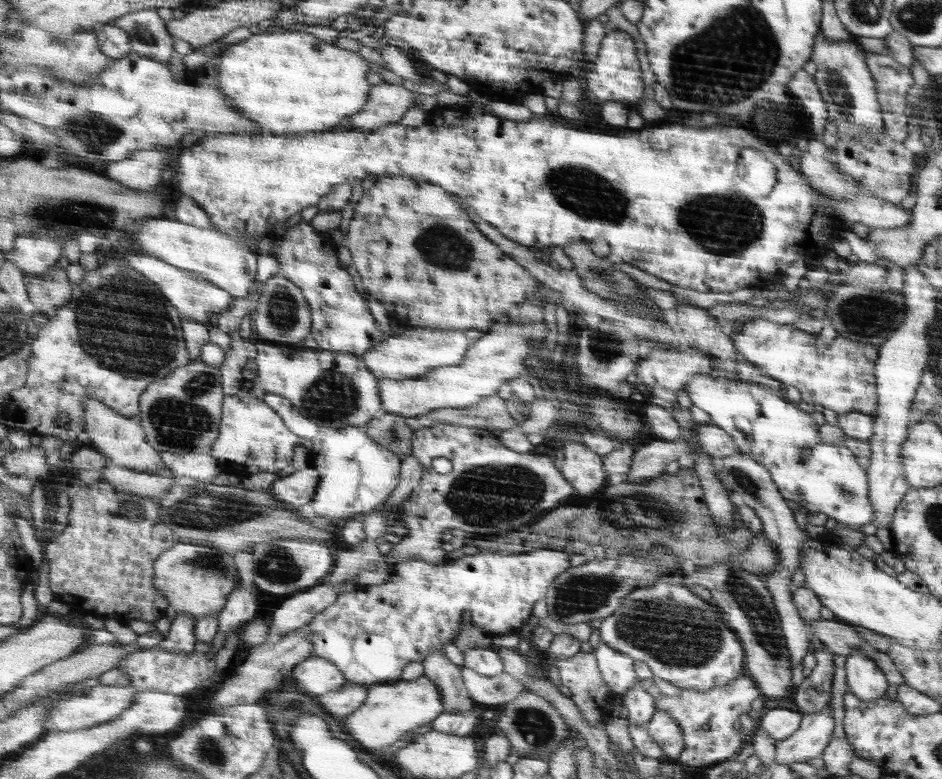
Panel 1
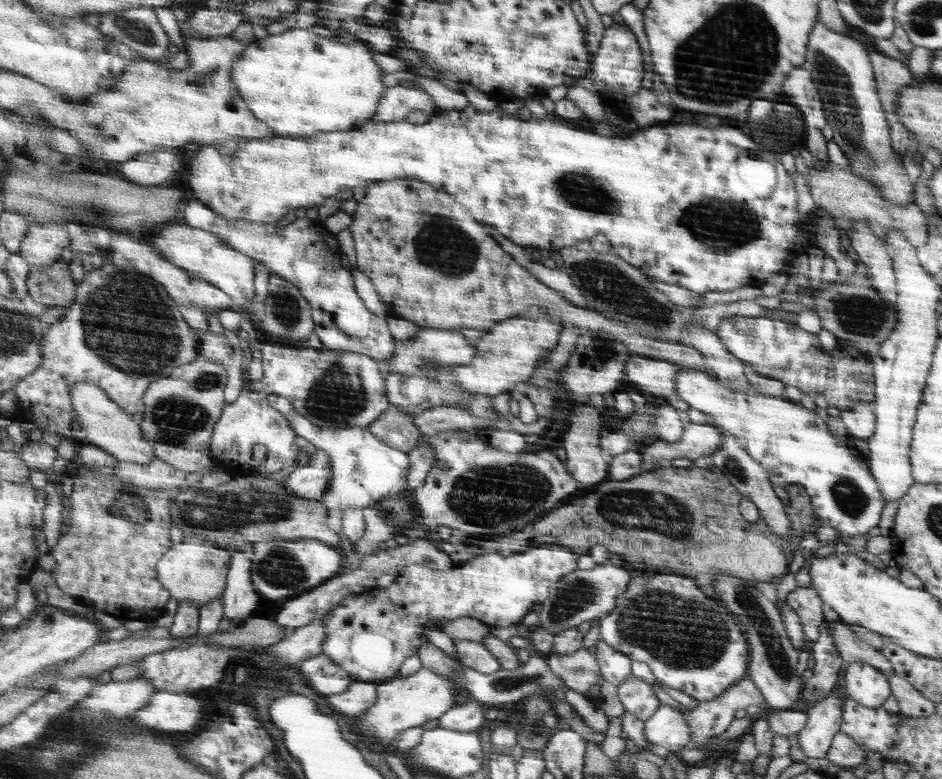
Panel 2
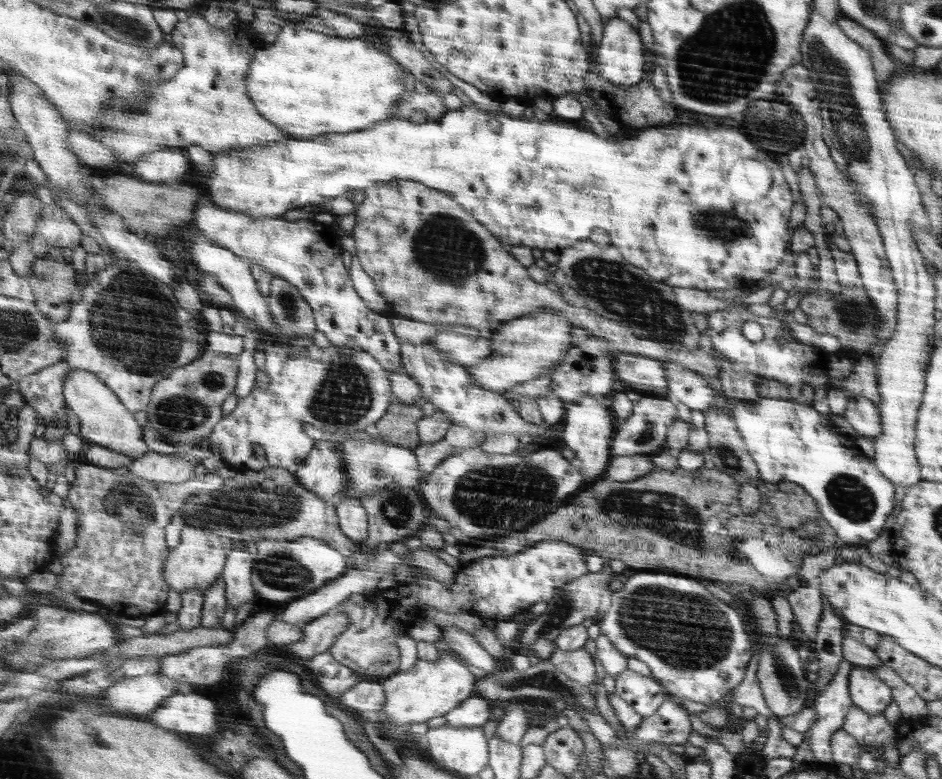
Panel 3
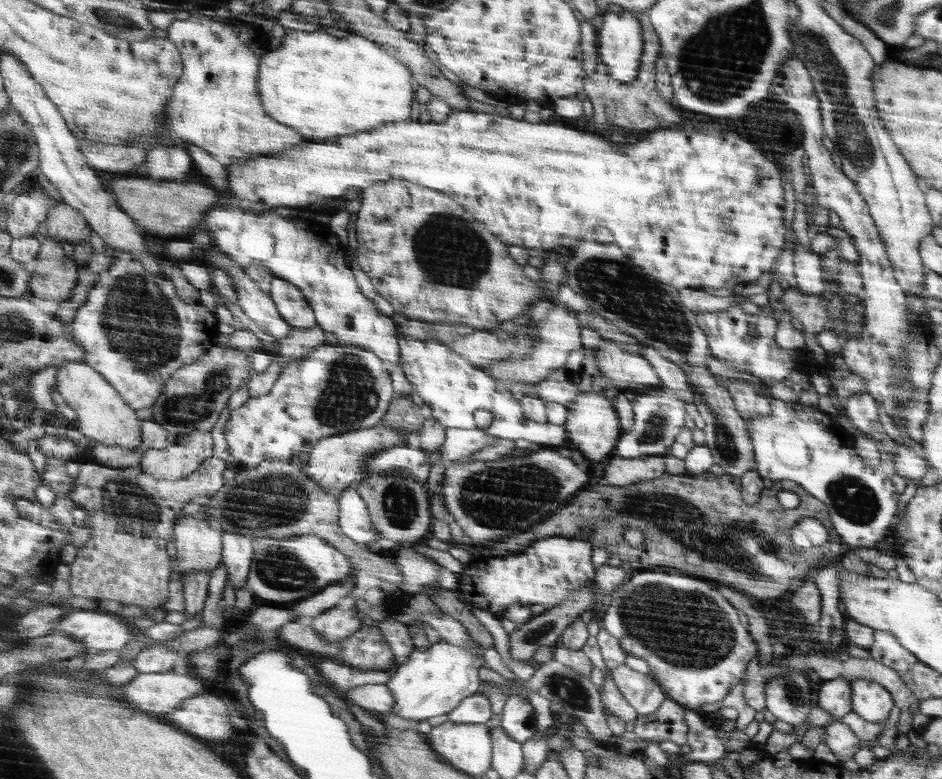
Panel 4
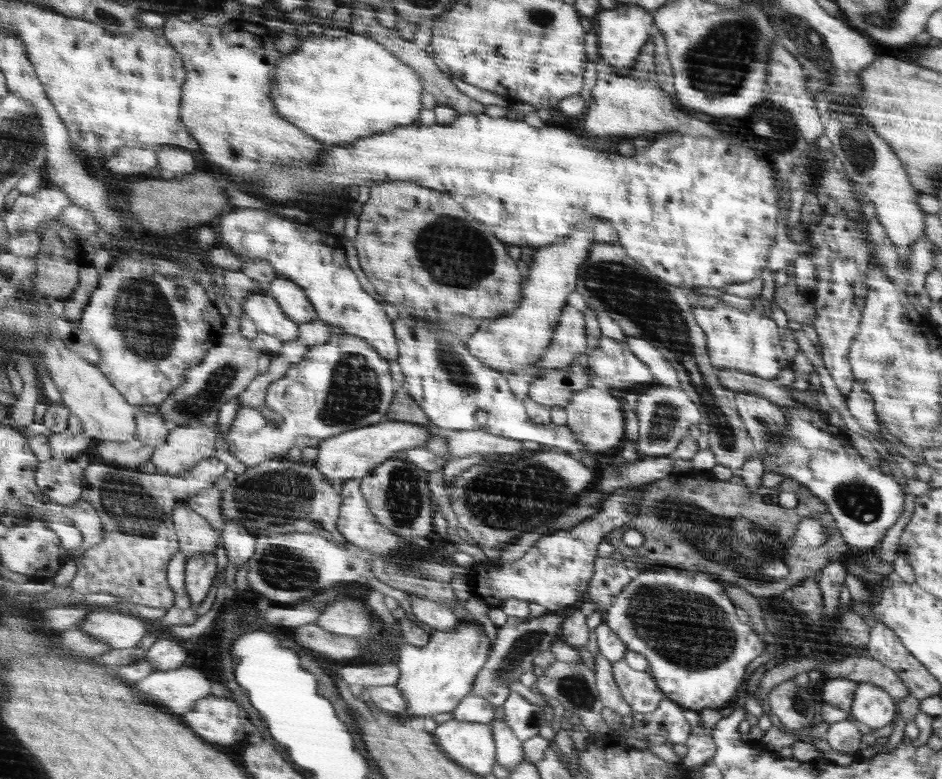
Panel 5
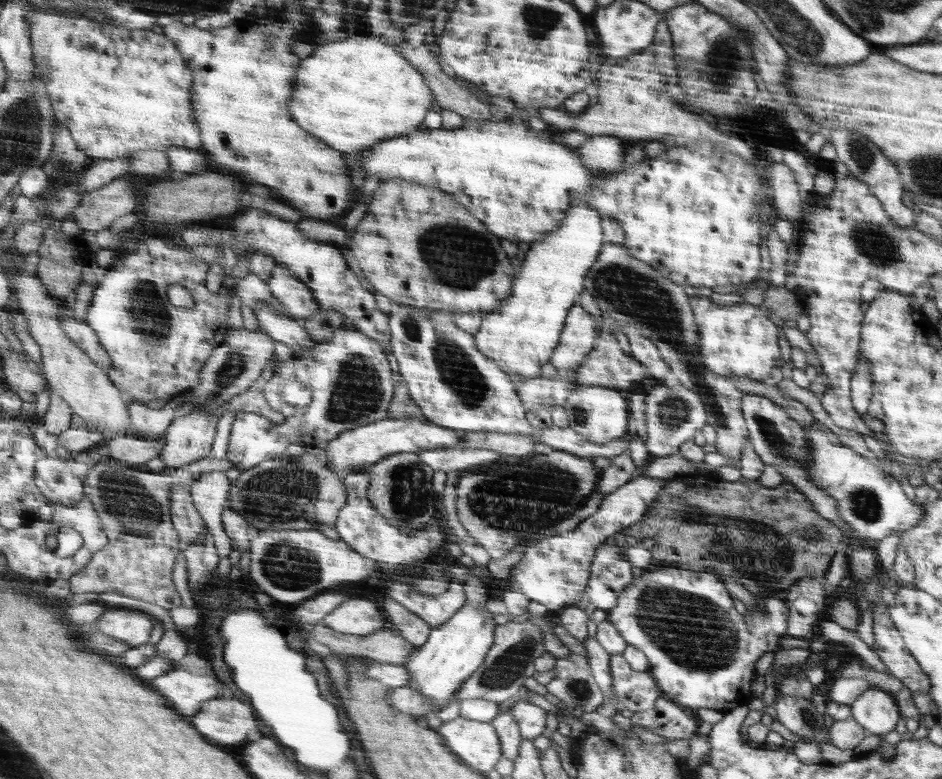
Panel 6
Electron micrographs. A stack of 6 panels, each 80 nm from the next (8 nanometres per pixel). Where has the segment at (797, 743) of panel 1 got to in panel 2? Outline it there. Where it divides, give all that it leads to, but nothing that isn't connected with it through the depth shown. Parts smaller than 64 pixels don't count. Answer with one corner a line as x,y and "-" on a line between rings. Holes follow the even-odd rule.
832,689
830,694
810,707
804,729
798,733
798,744
805,756
825,758
831,742
841,733
845,700

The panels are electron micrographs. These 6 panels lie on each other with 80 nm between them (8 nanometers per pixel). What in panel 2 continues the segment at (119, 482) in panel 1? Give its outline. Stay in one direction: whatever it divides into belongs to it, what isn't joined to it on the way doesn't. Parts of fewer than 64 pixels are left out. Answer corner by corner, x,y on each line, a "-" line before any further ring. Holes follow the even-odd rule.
159,457
154,458
152,464
120,462
114,470
118,478
132,482
136,490
170,490
187,486
188,474

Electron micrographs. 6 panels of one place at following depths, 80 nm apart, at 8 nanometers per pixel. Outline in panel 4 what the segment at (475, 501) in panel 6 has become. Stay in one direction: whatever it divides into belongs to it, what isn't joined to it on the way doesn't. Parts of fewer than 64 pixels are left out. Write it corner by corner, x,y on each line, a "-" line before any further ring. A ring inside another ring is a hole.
555,448
535,451
530,456
515,456
513,454
494,461
468,461
468,458
453,461
443,474
440,495
444,498
444,506
454,522
466,534
466,541
470,544
494,544
512,536
530,531
535,525
540,525
548,516
557,514
566,504
576,496
576,492
588,482
588,476
572,462
556,452

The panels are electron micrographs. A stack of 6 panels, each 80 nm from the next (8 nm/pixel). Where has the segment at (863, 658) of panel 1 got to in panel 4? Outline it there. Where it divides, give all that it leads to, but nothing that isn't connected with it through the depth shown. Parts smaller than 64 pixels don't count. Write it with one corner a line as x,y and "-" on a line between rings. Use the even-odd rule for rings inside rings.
866,678
852,680
851,687
851,710
868,722
884,724
890,714
890,706
894,708
895,703
892,702
892,696
888,696
889,690
881,683

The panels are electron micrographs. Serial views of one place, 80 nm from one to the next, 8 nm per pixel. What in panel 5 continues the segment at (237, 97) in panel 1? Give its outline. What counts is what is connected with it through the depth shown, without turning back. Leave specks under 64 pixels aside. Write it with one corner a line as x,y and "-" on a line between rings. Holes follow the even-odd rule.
351,32
346,38
331,38
323,35
312,38
306,36
304,38
298,37
298,42
300,47
296,49
295,53
289,55
283,54
283,56
279,58
277,66
275,66
274,81
270,84
270,98
273,99
274,107
277,108
278,114
281,115
283,119
294,123
300,130
305,131
307,135
313,136
315,139
323,142
326,148
354,144
359,138
372,136
373,134
378,134
378,132
386,132
387,130
398,128
399,126
408,126
418,123
420,110
423,109
421,99
424,84
421,82
421,77
417,71
405,62
402,62
393,51
383,47
381,43
378,43
374,39

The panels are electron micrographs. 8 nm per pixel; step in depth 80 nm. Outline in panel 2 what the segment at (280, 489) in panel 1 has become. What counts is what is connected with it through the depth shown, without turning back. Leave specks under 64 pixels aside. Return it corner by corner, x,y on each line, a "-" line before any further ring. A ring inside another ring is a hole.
316,450
310,455
306,466
297,467
284,482
284,490
298,498
320,501
324,498
330,481
328,454

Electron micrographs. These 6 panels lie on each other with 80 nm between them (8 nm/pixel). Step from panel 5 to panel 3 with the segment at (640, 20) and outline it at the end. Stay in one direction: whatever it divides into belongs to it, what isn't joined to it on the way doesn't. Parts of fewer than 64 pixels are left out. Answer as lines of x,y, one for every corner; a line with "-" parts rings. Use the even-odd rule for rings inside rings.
610,18
601,45
594,51
596,67
607,81
619,87
629,87
641,81
645,74
641,38
624,19

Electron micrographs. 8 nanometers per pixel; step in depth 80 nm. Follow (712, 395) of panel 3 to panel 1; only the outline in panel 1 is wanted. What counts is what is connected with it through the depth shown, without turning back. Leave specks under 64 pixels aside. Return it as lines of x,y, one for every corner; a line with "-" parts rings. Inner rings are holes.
695,374
692,375
692,378
687,380
687,383
682,388
688,393
690,400
692,400
692,404
694,406
698,406
698,408
702,408
704,412
707,412
710,415
711,423
713,425
718,426
730,434
730,437
734,439
734,443
738,444
738,449
749,455
754,461
762,464
770,472
771,480
776,484
780,495
785,500
794,501
801,506
805,506
808,511
811,513
824,513
827,517
836,519
838,522
838,527
846,527
850,529
854,529
854,531
860,531
862,526
865,524
872,523
872,515
874,515
874,508
872,508
872,504
870,504
870,500
868,500
868,478
867,478
867,468
865,466
860,466
858,460
855,460
854,454
844,445
844,446
834,446
834,444
830,444
830,442
826,442
826,440
822,440
822,438
818,438
819,436
819,426
814,420
812,414
807,413
800,409
797,404
791,401
787,401
784,397
780,395
780,393
774,393
771,388
767,386
762,386
761,384
756,384
754,382
746,382
742,380
728,380
723,376
719,376
716,374

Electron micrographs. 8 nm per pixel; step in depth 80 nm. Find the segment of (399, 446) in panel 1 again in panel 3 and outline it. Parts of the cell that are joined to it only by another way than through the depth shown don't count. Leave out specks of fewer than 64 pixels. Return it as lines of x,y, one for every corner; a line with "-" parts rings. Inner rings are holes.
394,401
388,412
371,429
383,442
411,448
420,444
417,422
424,417
418,405

